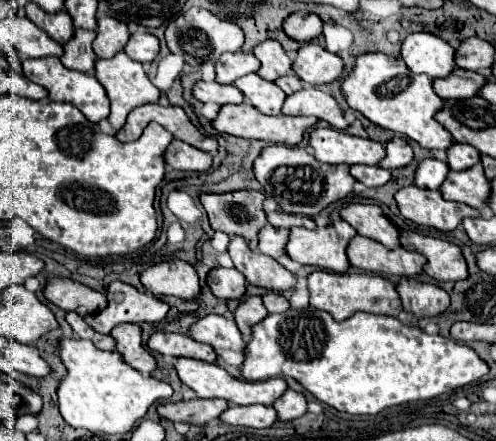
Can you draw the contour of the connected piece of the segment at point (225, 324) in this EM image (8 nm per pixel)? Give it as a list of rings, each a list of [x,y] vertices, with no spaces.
[[[206,315],[204,319],[196,321],[190,327],[190,337],[214,349],[232,349],[238,353],[244,353],[246,349],[246,343],[234,319],[228,319],[224,315]]]

